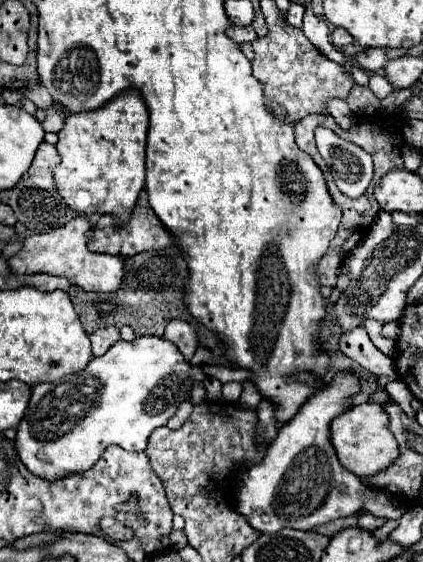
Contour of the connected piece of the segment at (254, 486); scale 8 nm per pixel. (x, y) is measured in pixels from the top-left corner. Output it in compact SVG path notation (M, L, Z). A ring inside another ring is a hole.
M352 371L338 373L330 385L318 391L318 395L312 395L280 429L278 437L268 447L264 461L240 475L236 495L238 511L260 533L276 533L284 527L308 531L348 517L360 509L384 519L400 519L404 515L406 507L400 501L396 505L390 495L362 485L354 473L344 469L330 443L330 421L350 407L348 397L358 393L358 377L360 375Z

